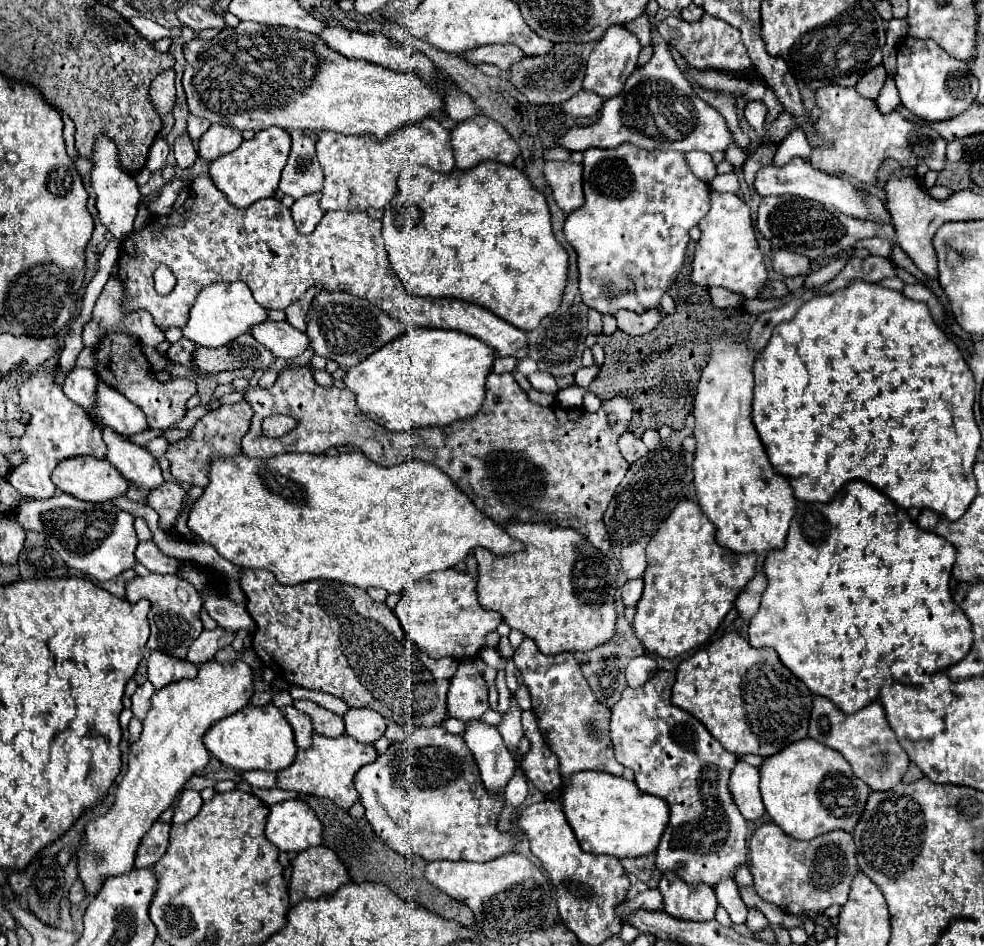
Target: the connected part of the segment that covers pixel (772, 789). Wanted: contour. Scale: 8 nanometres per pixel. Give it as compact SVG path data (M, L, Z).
M813 738L789 744L777 756L763 758L759 774L767 814L785 834L797 840L811 840L829 830L851 832L869 796L869 786L853 774L849 762Z

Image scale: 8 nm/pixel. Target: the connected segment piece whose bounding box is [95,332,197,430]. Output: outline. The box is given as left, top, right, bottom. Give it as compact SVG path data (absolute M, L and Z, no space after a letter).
M125 332L107 334L95 346L95 358L97 358L97 376L105 384L119 390L127 400L137 404L143 410L149 428L157 428L157 430L175 428L177 422L187 414L185 408L187 400L193 394L197 394L197 384L187 378L171 378L169 382L159 382L153 376L153 370L149 368L139 342Z

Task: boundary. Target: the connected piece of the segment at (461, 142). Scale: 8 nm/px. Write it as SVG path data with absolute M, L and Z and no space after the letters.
M471 116L465 122L457 122L457 126L451 130L451 146L453 146L453 156L455 156L455 166L459 170L469 170L479 162L485 160L495 160L501 164L513 164L515 156L519 154L519 146L515 140L509 136L509 132L497 124L495 120L489 120L487 116Z

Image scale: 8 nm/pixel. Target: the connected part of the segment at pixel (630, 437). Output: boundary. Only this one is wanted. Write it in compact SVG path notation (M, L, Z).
M623 432L623 434L619 436L619 452L623 454L623 458L625 458L629 464L633 464L635 460L643 458L649 450L647 450L647 446L643 444L643 440L637 438L633 432Z

